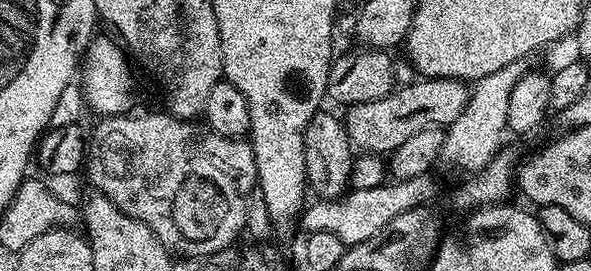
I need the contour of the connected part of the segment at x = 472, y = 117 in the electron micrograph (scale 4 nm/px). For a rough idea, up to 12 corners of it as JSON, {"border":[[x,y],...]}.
{"border":[[516,61],[475,82],[442,162],[475,175],[502,152]]}

